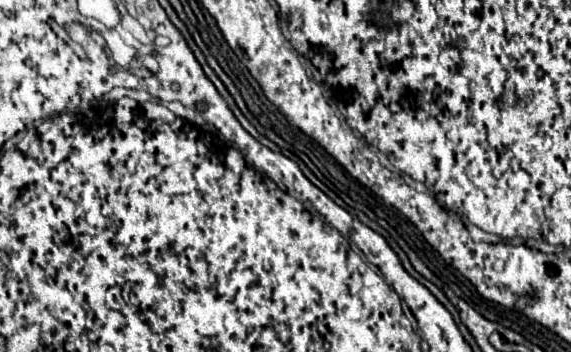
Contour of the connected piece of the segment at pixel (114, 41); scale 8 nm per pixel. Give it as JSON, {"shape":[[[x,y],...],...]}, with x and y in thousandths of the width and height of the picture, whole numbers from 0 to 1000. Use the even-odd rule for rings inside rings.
{"shape":[[[186,82],[179,91],[179,102],[184,111],[186,131],[191,134],[194,145],[194,159],[201,182],[207,188],[217,190],[224,185],[231,170],[233,151],[236,162],[240,159],[240,142],[215,116],[210,97],[205,97],[203,82]],[[221,159],[228,168],[221,168]]]}

